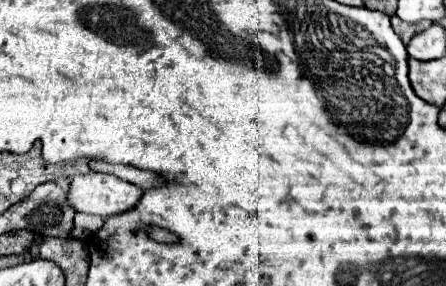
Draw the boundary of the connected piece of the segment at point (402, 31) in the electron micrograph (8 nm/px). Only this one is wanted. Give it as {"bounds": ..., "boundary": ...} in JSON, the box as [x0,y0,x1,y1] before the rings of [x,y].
{"bounds":[392,16,428,44],"boundary":[[[392,16],[392,28],[394,28],[394,32],[402,38],[402,42],[404,42],[404,44],[408,44],[408,42],[410,42],[410,38],[412,38],[414,34],[422,32],[424,28],[428,28],[428,22],[406,24],[406,22],[402,22],[398,16]]]}

